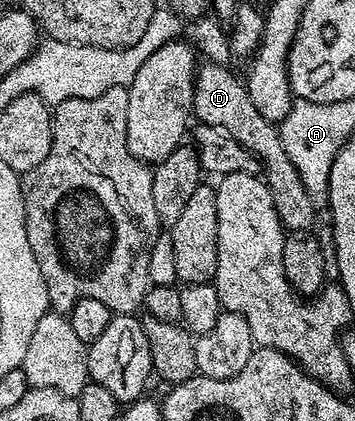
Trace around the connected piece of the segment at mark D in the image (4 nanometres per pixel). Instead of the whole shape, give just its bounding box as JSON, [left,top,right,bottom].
[193,61,316,233]

